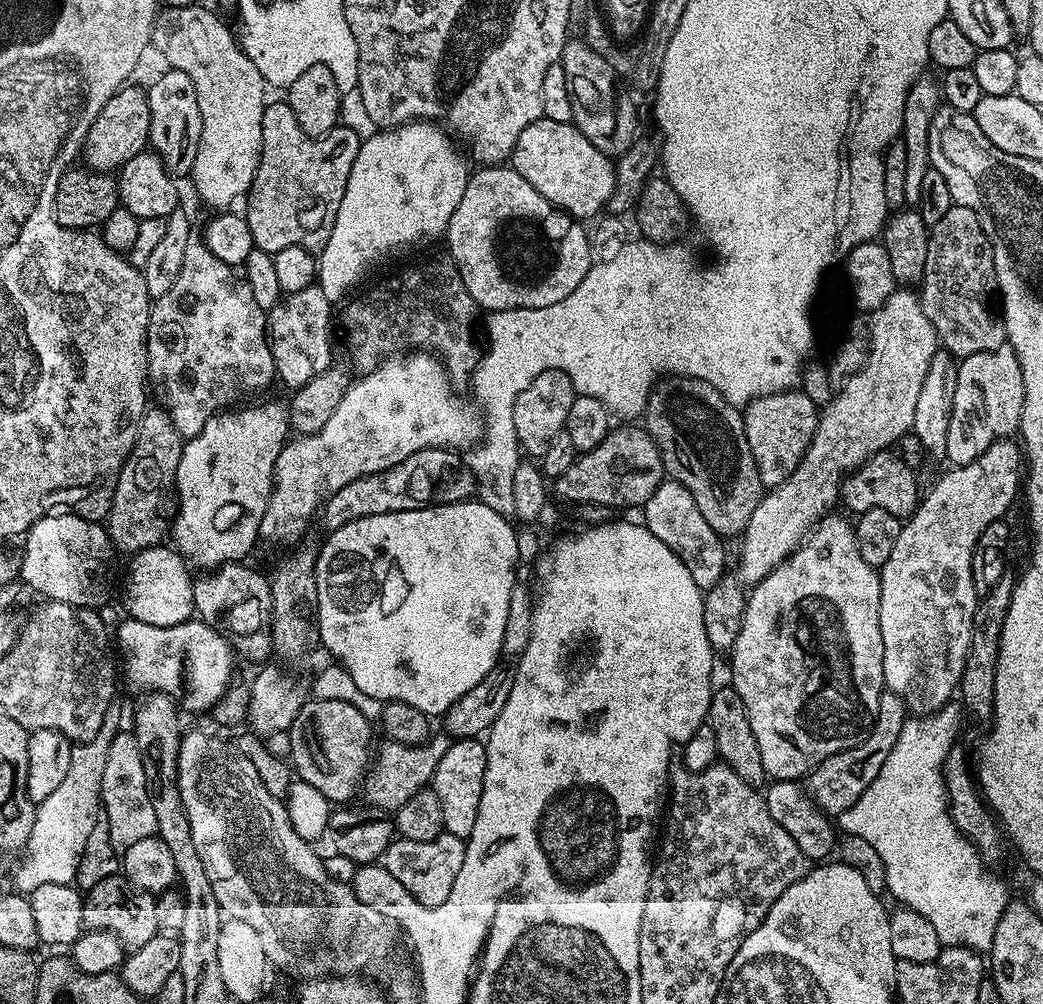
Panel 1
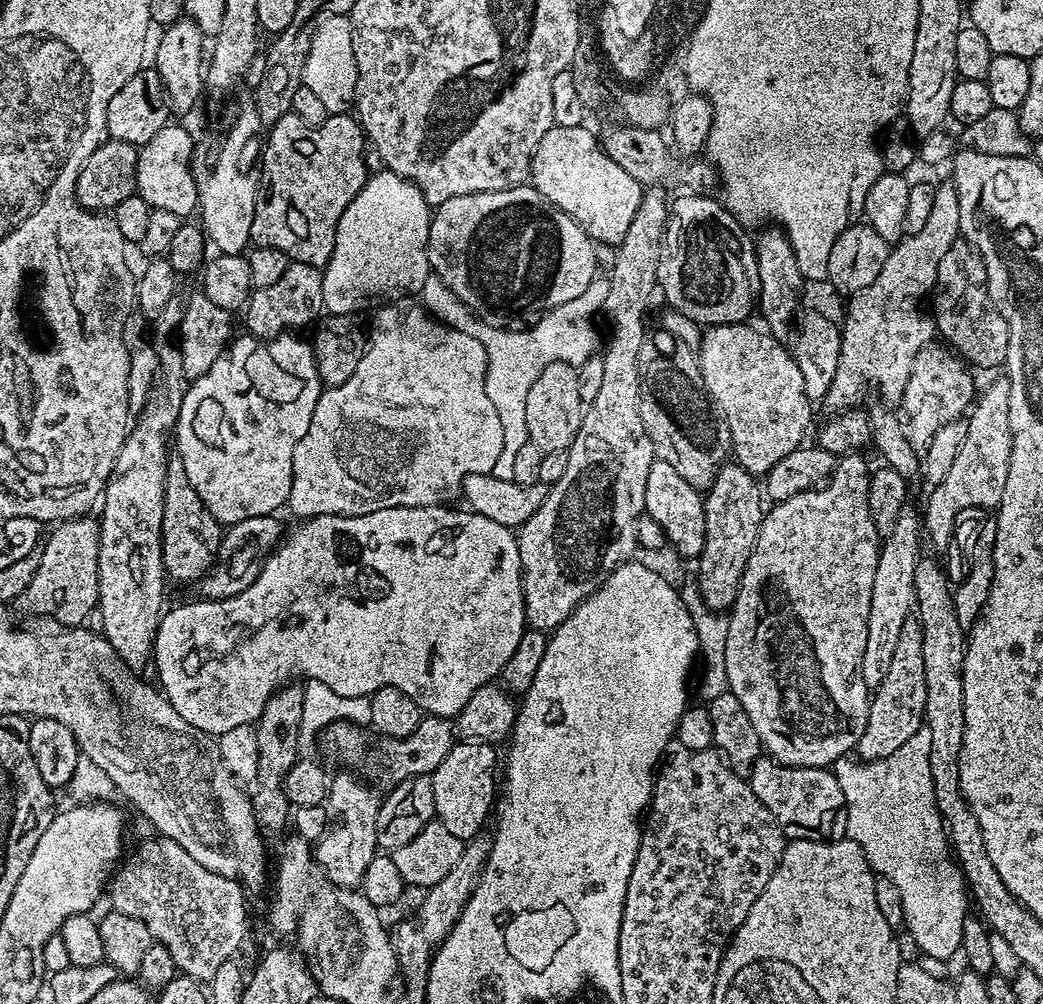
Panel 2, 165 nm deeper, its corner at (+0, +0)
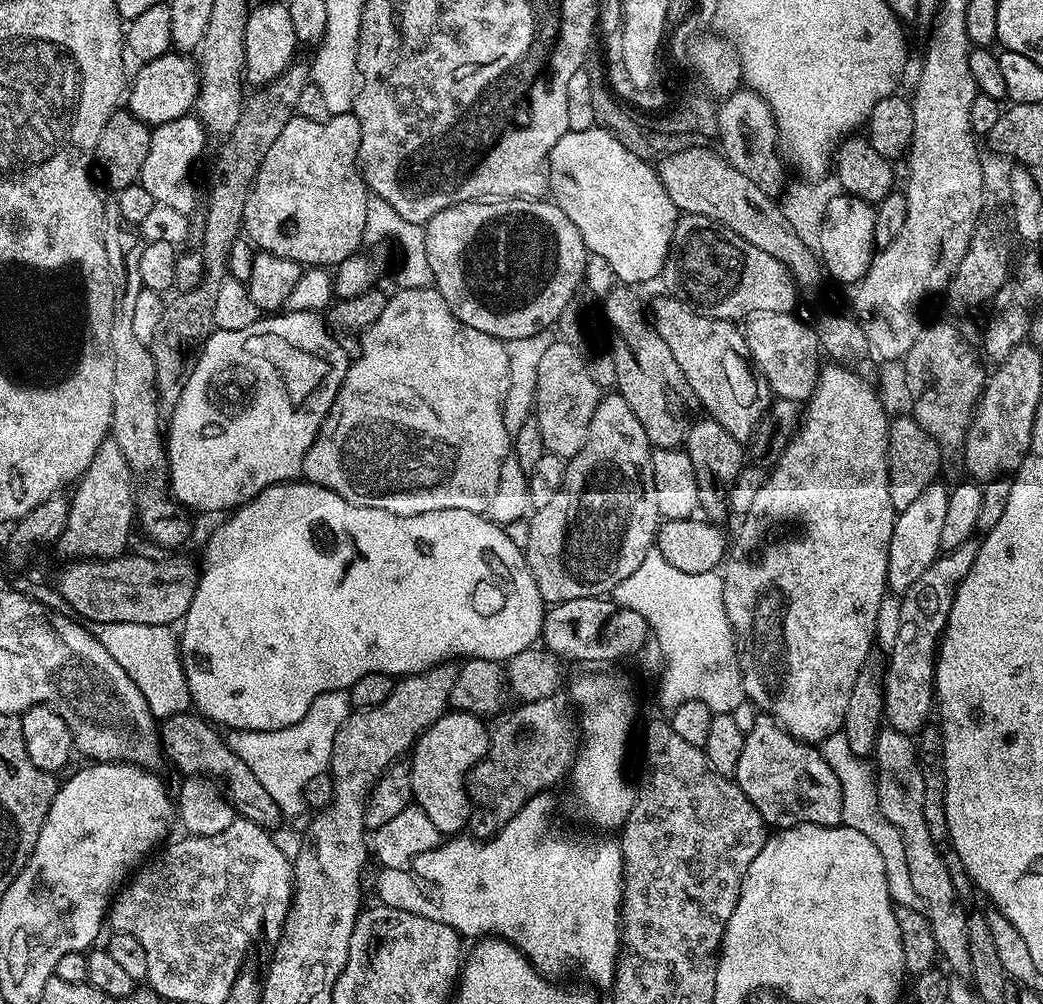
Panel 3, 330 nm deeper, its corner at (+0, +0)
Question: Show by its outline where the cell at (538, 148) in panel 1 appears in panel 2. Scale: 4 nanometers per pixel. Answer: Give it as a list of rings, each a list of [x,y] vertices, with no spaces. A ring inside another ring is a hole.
[[[554,126],[546,130],[532,155],[530,184],[542,198],[578,222],[593,241],[613,246],[625,238],[642,193],[642,185],[605,154],[597,133],[595,136],[588,126]]]

